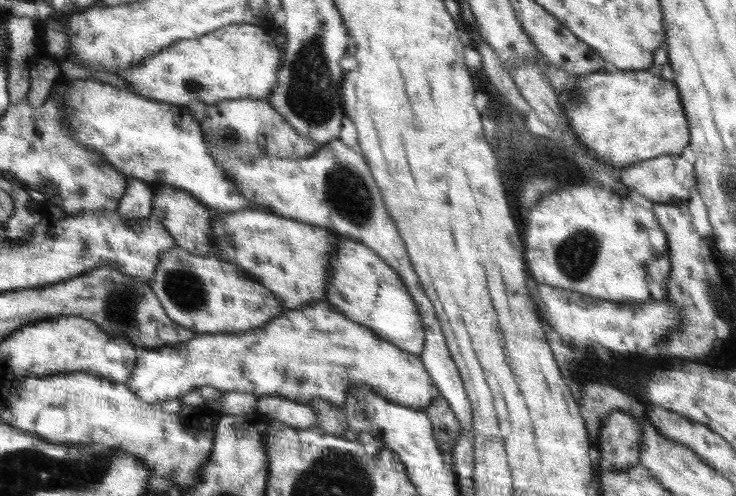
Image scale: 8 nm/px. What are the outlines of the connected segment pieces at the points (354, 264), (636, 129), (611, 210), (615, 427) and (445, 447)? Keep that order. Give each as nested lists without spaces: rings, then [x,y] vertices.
[[[334,235],[337,236],[337,250],[331,258],[324,302],[334,305],[344,316],[369,328],[384,341],[419,356],[425,342],[424,325],[398,273],[372,248],[349,237]]]
[[[609,68],[604,71],[578,75],[571,94],[560,94],[569,129],[580,146],[590,149],[606,166],[623,169],[635,162],[660,155],[683,153],[688,148],[690,133],[683,112],[680,93],[674,81],[654,75],[650,70],[623,71]]]
[[[586,181],[579,186],[566,184],[554,194],[544,195],[529,212],[523,238],[524,256],[527,270],[537,283],[626,304],[644,304],[664,300],[667,296],[671,269],[668,239],[653,209],[646,209],[628,196],[622,197]]]
[[[622,410],[610,412],[599,438],[598,450],[601,454],[598,467],[611,471],[628,470],[639,463],[639,452],[643,430],[637,416],[632,416]]]
[[[439,396],[430,407],[423,410],[431,422],[431,432],[439,446],[440,452],[444,454],[455,447],[461,428],[454,417],[454,413],[448,405],[448,401]]]

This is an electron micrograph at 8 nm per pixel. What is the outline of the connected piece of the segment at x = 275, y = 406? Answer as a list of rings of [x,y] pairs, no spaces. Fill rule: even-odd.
[[[280,395],[257,396],[256,412],[270,416],[273,421],[280,421],[299,429],[318,429],[316,413],[308,404],[300,404]]]

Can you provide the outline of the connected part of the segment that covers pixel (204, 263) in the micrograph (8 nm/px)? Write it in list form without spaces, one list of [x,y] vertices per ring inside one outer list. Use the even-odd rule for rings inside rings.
[[[178,246],[160,253],[149,282],[165,313],[178,325],[202,334],[242,334],[262,327],[286,309],[283,302],[238,265],[213,256],[196,256]]]

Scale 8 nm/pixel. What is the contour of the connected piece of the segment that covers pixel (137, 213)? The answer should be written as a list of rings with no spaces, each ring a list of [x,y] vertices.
[[[128,177],[124,194],[116,210],[117,213],[131,222],[151,216],[154,187],[155,185],[139,178]]]

